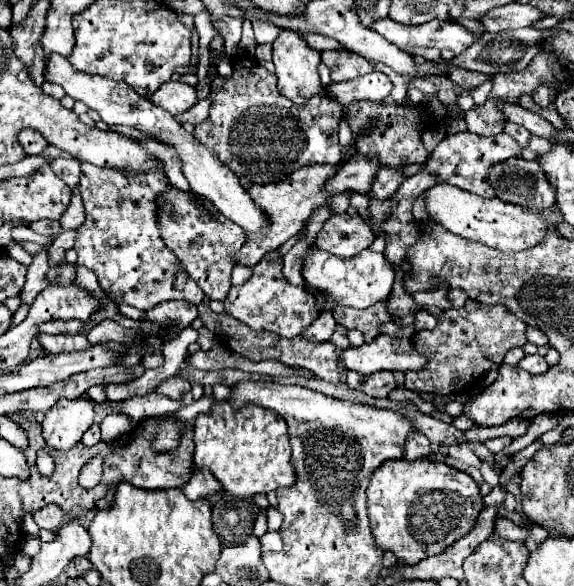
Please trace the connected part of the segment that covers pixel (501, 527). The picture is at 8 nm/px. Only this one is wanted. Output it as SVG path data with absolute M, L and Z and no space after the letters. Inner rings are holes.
M498 517L496 523L494 523L494 535L502 537L502 539L508 539L508 541L526 541L532 527L534 527L534 523L532 525L518 525L510 519Z

